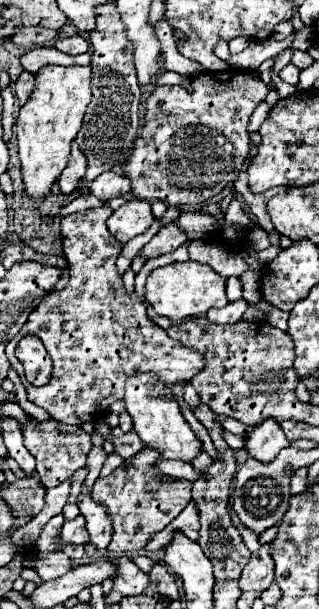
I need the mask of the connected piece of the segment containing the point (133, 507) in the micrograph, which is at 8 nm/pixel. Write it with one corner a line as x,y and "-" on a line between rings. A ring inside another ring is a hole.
143,449
137,453
137,467
121,465
107,477
97,479
93,485
93,491
91,491
93,501
105,505
113,521
113,539
109,543
109,551
113,551
115,555
143,549
145,543
163,527
167,527
191,501
191,481
177,479
173,483
161,483
155,479
159,471
153,467
153,463
157,459
159,459
157,451
-
109,499
111,499
111,505
109,505
-
119,499
125,499
125,501
119,503

